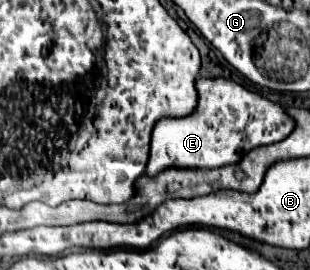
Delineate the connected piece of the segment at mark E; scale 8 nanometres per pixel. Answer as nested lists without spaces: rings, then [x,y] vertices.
[[[198,79],[198,107],[182,119],[160,119],[152,131],[146,175],[158,175],[168,167],[222,167],[236,165],[242,155],[258,145],[282,141],[294,129],[292,117],[262,95],[228,79]]]

